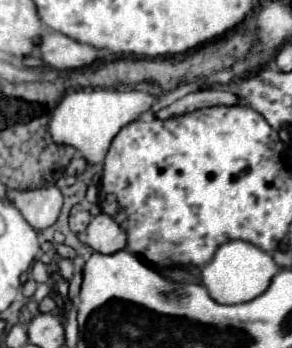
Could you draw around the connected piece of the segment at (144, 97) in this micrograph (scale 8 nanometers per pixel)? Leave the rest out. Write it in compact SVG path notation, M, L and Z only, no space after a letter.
M95 89L95 91L69 91L61 103L51 113L49 133L55 143L71 145L85 155L89 163L101 163L115 133L123 129L127 123L137 119L141 113L149 111L155 103L155 97L149 93L131 89L131 91L117 91L117 89Z

